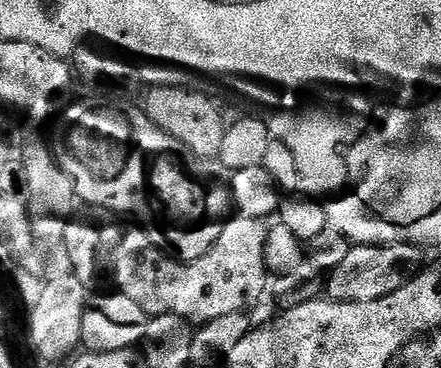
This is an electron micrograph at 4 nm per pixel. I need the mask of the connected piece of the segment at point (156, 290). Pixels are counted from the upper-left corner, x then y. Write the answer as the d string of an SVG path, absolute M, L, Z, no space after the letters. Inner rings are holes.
M241 214L235 215L233 218L227 219L223 225L222 234L218 241L212 246L212 250L208 250L208 254L204 254L204 258L199 260L192 260L189 262L179 262L175 257L168 256L166 253L161 252L160 249L152 243L148 238L148 234L141 230L135 230L130 232L130 228L118 218L106 218L110 220L78 220L79 218L71 219L70 225L66 228L66 233L62 239L61 247L66 248L66 256L70 259L73 275L80 278L80 282L87 286L93 286L93 284L110 284L114 280L113 287L124 293L128 298L132 298L132 302L136 302L136 306L140 306L151 318L156 316L163 316L164 314L172 314L173 316L179 316L184 318L191 325L201 326L212 322L216 318L224 318L226 314L236 314L237 312L246 312L250 310L250 307L261 298L266 292L266 279L268 279L268 273L266 270L266 263L264 262L264 250L266 243L268 242L268 234L270 233L266 220L257 220L256 218L248 218ZM114 236L126 236L118 245L114 248Z

